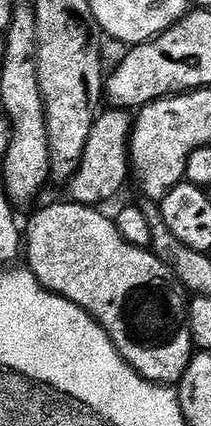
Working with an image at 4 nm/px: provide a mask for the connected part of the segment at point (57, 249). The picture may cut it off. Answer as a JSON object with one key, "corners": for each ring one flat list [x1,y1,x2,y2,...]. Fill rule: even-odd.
{"corners":[[66,201,67,203,55,203,52,207,47,207,44,211,39,211,31,219,31,224,25,227,25,259,27,255,26,266,37,277,37,281,47,291,52,291,54,295,59,295,62,299,69,300,73,305,77,305,82,311,90,315,96,323,102,327,103,332,113,341,113,345,123,355,123,359,129,364,135,372,143,376,151,383,160,385,175,385,183,378,185,369,191,364,193,354,193,344,191,341,191,330,187,324,187,309,189,306,188,296,179,285,179,280,171,273,171,269,166,267,150,250,141,247,131,247,125,237,117,229,114,218,102,215,102,210,95,207,87,207,83,203]]}

